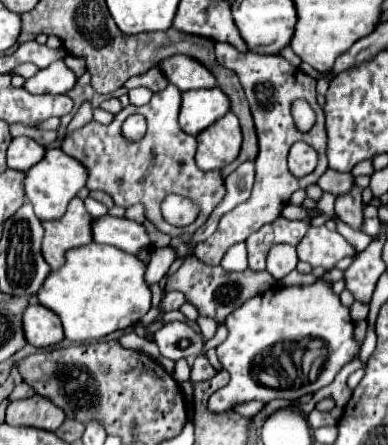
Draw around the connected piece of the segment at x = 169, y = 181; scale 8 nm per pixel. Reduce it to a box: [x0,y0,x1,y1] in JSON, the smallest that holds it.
[62,85,226,237]

